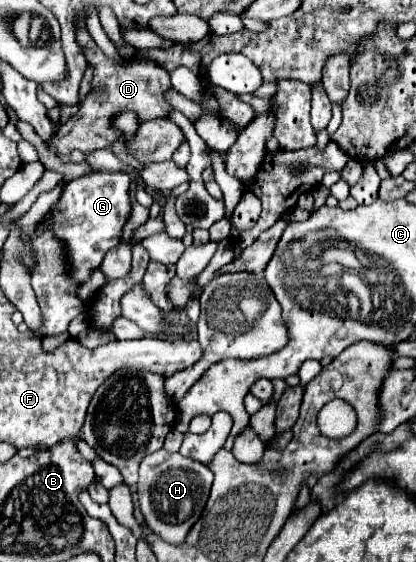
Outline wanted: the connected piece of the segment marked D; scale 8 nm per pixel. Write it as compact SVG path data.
M76 21L76 41L80 47L84 47L86 61L88 61L88 65L94 67L94 75L92 75L92 83L90 83L90 93L84 97L78 115L72 117L70 121L66 121L64 125L60 125L60 129L56 131L56 137L52 137L52 145L48 145L56 155L68 157L74 149L78 149L82 153L92 153L96 149L110 147L114 141L120 139L120 131L114 129L114 125L112 125L112 121L120 113L132 111L138 121L170 117L174 107L164 97L166 91L172 89L168 71L164 71L158 63L154 63L150 59L142 61L140 57L136 57L136 59L130 57L130 59L116 61L116 59L104 55L102 49L90 37L84 21Z

